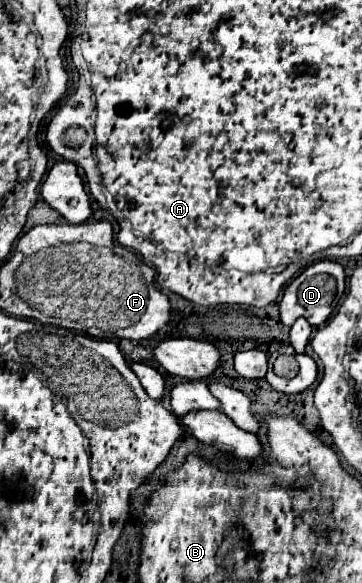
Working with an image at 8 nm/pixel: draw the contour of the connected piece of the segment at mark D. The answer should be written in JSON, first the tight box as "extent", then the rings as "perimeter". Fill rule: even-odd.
{"extent":[280,260,344,326],"perimeter":[[[320,260],[308,266],[296,280],[292,280],[280,304],[280,318],[286,326],[292,326],[296,318],[306,318],[312,326],[320,326],[332,314],[332,300],[336,296],[336,282],[344,282],[344,268],[334,260]]]}

